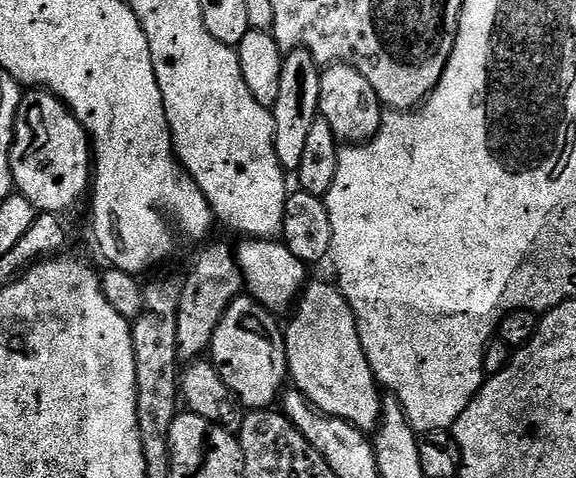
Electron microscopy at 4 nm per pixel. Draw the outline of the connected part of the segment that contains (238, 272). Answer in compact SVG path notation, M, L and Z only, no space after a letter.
M210 243L203 245L208 247L200 249L199 256L196 257L195 264L187 275L187 280L184 278L181 283L181 301L177 313L177 353L183 361L195 361L208 354L213 333L221 317L225 317L225 309L229 309L231 302L245 291L243 271L239 267L239 260L233 247L227 243Z

